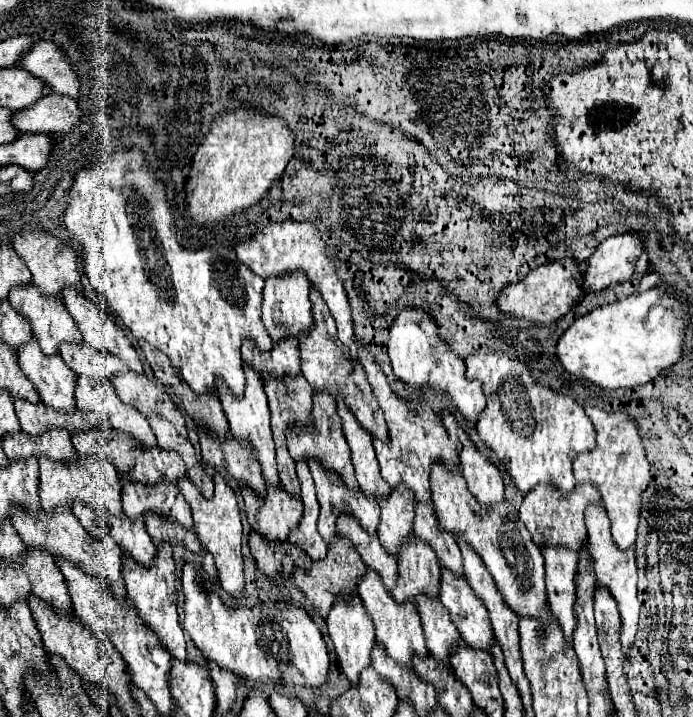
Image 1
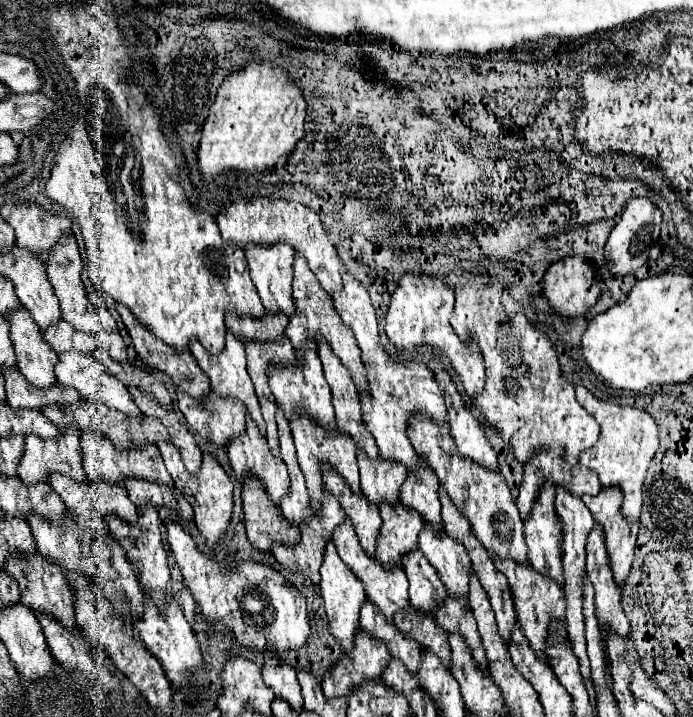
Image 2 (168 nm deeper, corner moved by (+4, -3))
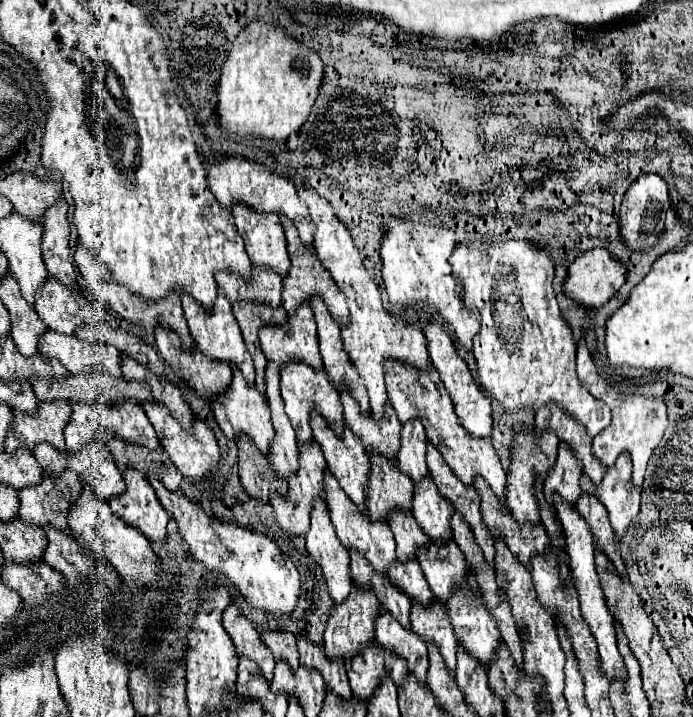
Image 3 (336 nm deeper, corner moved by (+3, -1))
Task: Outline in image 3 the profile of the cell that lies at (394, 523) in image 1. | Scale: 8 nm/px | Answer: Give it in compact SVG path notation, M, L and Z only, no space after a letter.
M339 390L339 394L345 422L361 438L363 446L365 448L373 446L387 458L397 458L401 422L397 422L393 404L385 402L385 406L389 406L389 422L373 422L373 416L361 412L359 402L349 394L349 390Z

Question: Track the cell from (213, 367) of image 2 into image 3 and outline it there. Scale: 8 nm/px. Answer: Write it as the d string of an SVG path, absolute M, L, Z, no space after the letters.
M217 290L217 302L213 302L213 310L209 310L209 314L205 314L205 310L201 310L201 306L197 306L197 302L193 302L193 298L189 298L187 294L181 294L181 302L183 302L183 310L185 310L189 332L191 332L193 340L197 342L197 348L209 358L235 362L241 368L245 380L249 384L253 384L255 366L253 366L251 354L247 352L245 342L241 338L241 330L237 326L237 320L235 320L235 316L231 312L231 302L225 300L225 294L221 294L221 290Z

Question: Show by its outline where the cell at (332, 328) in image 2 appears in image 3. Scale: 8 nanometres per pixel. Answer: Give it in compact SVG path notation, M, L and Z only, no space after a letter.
M283 214L279 216L281 218L281 224L283 224L283 230L285 230L285 238L287 238L287 252L289 252L289 258L291 258L291 268L289 268L289 274L285 274L283 278L283 306L289 314L293 314L303 302L309 302L313 296L321 296L329 308L329 312L333 314L335 320L343 320L347 322L349 318L349 310L347 310L347 302L345 302L345 296L341 294L339 286L333 282L329 270L321 264L319 256L315 254L315 250L303 246L299 234L297 234L297 228L293 226L293 222L289 222L289 218L285 218Z

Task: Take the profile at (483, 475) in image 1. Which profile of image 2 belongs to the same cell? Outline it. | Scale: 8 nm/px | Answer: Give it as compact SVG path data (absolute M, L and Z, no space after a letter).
M434 358L430 362L430 368L436 374L436 380L438 380L440 390L444 394L444 400L446 400L448 426L450 426L450 434L452 434L456 446L458 446L458 454L462 458L468 458L468 460L488 468L488 470L498 470L496 452L492 450L490 442L484 434L484 428L472 416L468 406L464 404L464 400L458 394L454 382L450 380L444 364L438 358Z

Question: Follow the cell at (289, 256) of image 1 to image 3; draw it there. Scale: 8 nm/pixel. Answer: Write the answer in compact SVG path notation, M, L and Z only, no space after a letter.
M211 154L207 158L207 162L209 162L209 166L207 166L209 190L221 202L221 206L231 208L235 202L241 202L241 204L247 204L247 206L251 206L253 210L259 210L259 212L283 212L289 220L293 220L295 228L299 230L299 236L301 236L303 244L313 246L313 234L311 234L313 226L309 222L305 202L299 200L293 182L289 182L287 178L275 174L267 166L263 166L259 162L253 162L253 160L247 160L243 156L219 158L219 156Z

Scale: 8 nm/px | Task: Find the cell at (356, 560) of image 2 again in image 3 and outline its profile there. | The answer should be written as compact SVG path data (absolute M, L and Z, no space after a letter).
M325 468L323 488L325 488L325 502L327 502L327 508L329 508L329 514L331 514L331 522L337 528L337 536L343 542L343 546L355 548L363 558L367 558L371 562L371 566L379 574L385 576L387 570L391 566L395 566L395 560L397 560L395 540L393 540L393 534L389 530L389 524L387 522L373 522L367 512L361 514L361 510L357 510L357 506L353 506L353 502L349 502L349 496L341 490L337 478L333 478L327 468Z

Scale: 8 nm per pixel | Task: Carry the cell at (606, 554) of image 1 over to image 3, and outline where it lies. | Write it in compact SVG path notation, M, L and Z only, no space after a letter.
M619 454L617 462L607 468L603 480L593 486L589 478L581 476L581 488L587 494L595 494L609 512L611 526L615 530L617 540L621 540L629 528L629 524L639 514L639 498L641 488L635 488L631 482L631 462L627 454Z

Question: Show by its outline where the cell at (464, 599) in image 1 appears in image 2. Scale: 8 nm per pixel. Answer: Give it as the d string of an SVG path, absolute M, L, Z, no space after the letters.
M424 526L424 530L420 532L418 546L440 576L448 594L456 598L468 598L472 564L464 548L444 532L438 534L428 526Z

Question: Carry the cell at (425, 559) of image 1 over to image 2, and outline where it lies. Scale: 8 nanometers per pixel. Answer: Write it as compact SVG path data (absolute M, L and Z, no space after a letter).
M380 506L382 530L378 538L376 556L384 568L396 570L402 566L404 556L418 548L418 534L424 528L424 520L420 520L418 512L396 506Z

